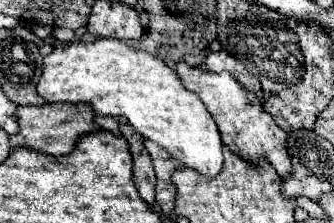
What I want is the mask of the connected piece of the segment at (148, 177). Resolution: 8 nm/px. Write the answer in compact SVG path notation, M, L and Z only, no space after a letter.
M119 124L121 134L129 142L129 150L133 154L133 182L147 204L155 202L155 170L151 158L143 146L143 136L131 124Z

